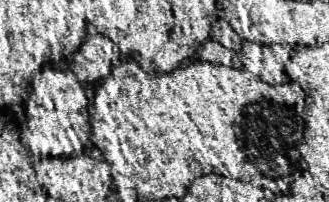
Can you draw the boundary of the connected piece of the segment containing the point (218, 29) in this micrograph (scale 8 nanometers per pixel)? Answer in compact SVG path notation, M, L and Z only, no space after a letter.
M217 18L213 22L213 38L217 38L225 48L239 52L241 50L241 36L229 26L225 18Z

